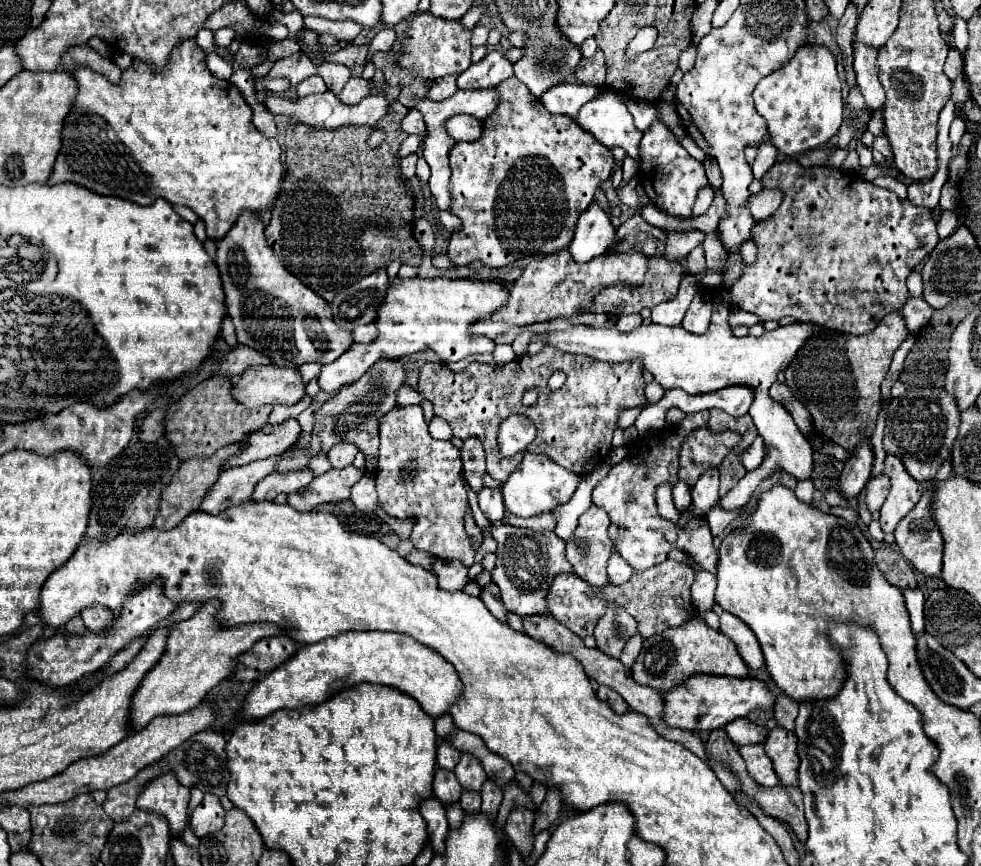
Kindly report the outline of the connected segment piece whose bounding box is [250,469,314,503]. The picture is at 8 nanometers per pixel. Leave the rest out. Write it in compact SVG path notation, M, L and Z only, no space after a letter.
M304 469L300 473L286 473L286 475L270 473L268 477L264 477L260 481L260 485L254 487L250 501L256 501L256 503L272 501L278 493L292 493L292 491L304 489L312 479L314 479L314 475L308 469Z

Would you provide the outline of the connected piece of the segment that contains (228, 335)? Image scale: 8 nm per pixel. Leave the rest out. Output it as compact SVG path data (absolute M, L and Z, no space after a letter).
M224 317L224 323L222 323L222 337L224 341L228 343L228 347L236 347L236 335L234 335L234 325L232 325L232 319L230 317Z

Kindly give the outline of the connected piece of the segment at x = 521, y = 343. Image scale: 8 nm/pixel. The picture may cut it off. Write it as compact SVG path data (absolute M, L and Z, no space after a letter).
M524 331L524 333L520 333L520 335L514 339L512 347L514 347L514 353L516 353L516 357L522 357L522 355L526 355L528 341L530 341L534 335L536 335L536 333L532 333L532 331Z

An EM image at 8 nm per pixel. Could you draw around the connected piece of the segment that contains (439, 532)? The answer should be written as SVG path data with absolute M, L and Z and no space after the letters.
M420 405L394 407L380 419L376 491L380 507L388 515L412 521L410 541L416 549L444 559L458 559L466 567L474 565L474 543L464 529L468 493L462 481L460 451L450 441L430 437Z

